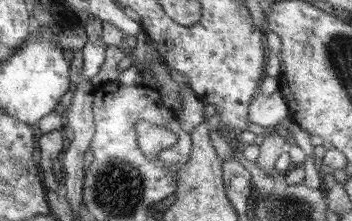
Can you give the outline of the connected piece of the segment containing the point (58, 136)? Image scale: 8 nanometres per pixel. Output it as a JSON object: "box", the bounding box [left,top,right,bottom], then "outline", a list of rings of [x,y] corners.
{"box":[37,129,67,191],"outline":[[[63,129],[38,135],[37,147],[40,148],[41,154],[38,165],[42,172],[43,184],[46,189],[57,191],[59,187],[62,187],[56,180],[52,160],[60,157],[60,154],[66,149],[66,145],[67,141]]]}

